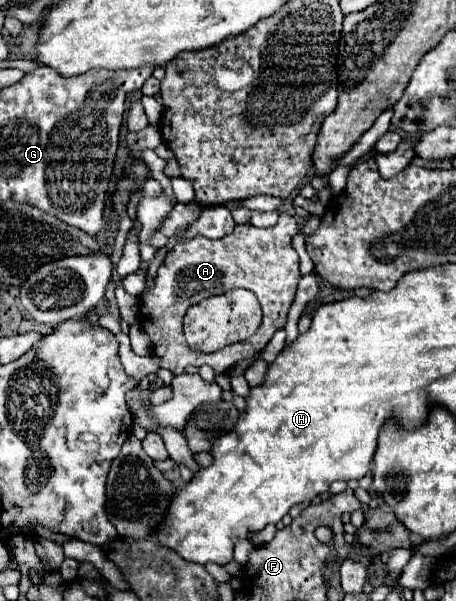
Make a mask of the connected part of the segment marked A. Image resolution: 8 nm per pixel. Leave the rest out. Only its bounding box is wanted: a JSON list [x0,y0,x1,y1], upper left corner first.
[140,212,300,374]

